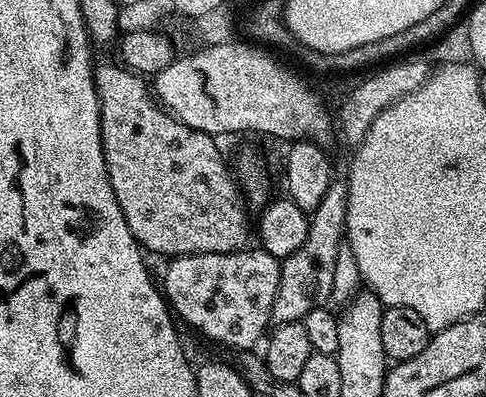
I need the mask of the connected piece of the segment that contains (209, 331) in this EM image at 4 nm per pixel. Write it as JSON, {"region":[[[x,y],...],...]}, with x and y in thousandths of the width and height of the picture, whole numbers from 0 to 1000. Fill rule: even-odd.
{"region":[[[508,625],[484,640],[370,640],[344,660],[350,662],[333,710],[329,700],[329,720],[368,804],[374,798],[420,849],[481,882],[514,882],[541,859],[558,819],[556,778],[576,725],[574,652],[543,627]]]}

